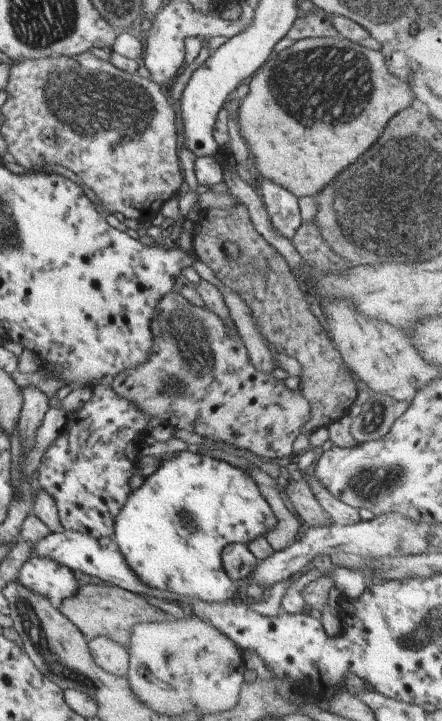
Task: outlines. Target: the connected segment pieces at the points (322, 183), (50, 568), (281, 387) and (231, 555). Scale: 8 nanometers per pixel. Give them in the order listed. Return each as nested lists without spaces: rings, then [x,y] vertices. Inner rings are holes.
[[[339,36],[305,38],[296,41],[282,52],[271,53],[252,76],[248,95],[235,103],[238,111],[237,123],[240,124],[239,133],[250,148],[250,154],[262,179],[280,184],[296,197],[316,197],[340,170],[352,164],[374,144],[374,140],[378,140],[392,116],[411,106],[415,99],[414,92],[403,80],[392,76],[390,71],[386,72],[386,76],[382,76],[382,84],[374,84],[372,88],[372,52],[384,60],[381,52],[368,50]],[[302,112],[306,112],[306,120],[298,120]],[[322,156],[324,164],[318,162]]]
[[[44,556],[28,558],[20,568],[17,580],[30,592],[36,592],[55,603],[74,596],[80,588],[70,568]]]
[[[171,291],[160,300],[152,320],[152,334],[155,341],[148,362],[114,378],[111,386],[118,396],[130,400],[148,418],[158,418],[161,425],[195,432],[212,442],[230,444],[234,449],[248,450],[266,460],[293,454],[294,441],[308,422],[310,404],[300,391],[290,390],[271,373],[254,368],[233,324],[226,326],[214,312],[192,305],[180,292]]]
[[[229,544],[224,547],[222,555],[222,566],[224,572],[230,576],[232,582],[244,580],[258,566],[259,560],[252,555],[252,552],[245,544]]]

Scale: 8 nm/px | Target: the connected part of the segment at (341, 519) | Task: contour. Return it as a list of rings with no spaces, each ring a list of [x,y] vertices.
[[[308,475],[307,481],[315,494],[320,506],[324,508],[325,512],[328,514],[332,523],[336,523],[342,526],[352,526],[360,521],[360,514],[358,509],[342,502],[335,496],[332,496],[320,482],[315,475]]]

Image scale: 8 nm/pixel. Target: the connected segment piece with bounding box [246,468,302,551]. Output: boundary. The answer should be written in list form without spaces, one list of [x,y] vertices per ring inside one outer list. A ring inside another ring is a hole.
[[[248,468],[246,472],[252,476],[252,480],[256,480],[256,486],[260,488],[260,494],[270,504],[270,508],[276,516],[276,528],[266,534],[266,540],[274,551],[292,546],[298,540],[296,534],[298,534],[302,522],[289,508],[284,495],[276,489],[276,480],[261,469]]]

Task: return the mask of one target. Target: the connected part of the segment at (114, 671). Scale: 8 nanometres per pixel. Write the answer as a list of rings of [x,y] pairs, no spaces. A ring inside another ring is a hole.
[[[98,636],[88,640],[88,648],[92,658],[102,670],[118,678],[127,678],[130,656],[120,644],[114,644],[110,638]]]

